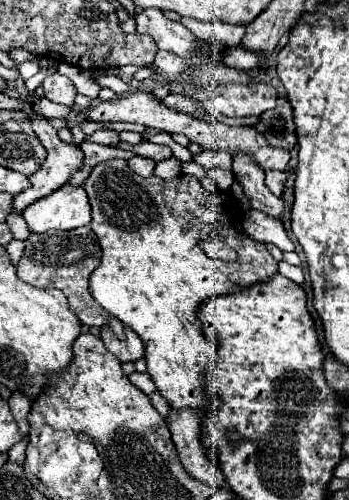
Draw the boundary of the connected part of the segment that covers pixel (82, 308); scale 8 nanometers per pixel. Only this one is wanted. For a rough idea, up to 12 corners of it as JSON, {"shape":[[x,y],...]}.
{"shape":[[91,227],[31,233],[17,263],[23,281],[53,287],[83,325],[109,325],[87,289],[101,249]]}

